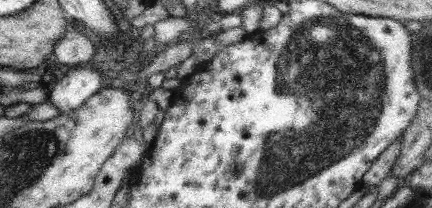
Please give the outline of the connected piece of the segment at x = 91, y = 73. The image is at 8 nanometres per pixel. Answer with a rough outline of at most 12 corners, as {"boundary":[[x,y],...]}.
{"boundary":[[91,65],[73,66],[56,81],[48,101],[60,113],[77,109],[100,90]]}

